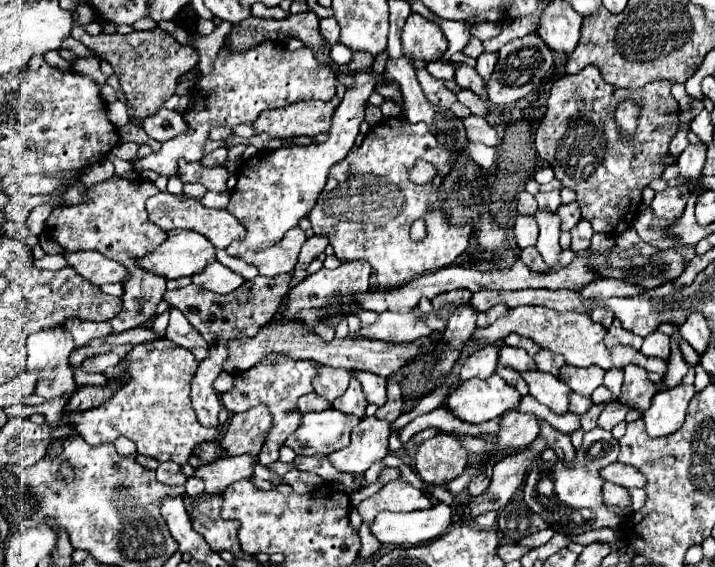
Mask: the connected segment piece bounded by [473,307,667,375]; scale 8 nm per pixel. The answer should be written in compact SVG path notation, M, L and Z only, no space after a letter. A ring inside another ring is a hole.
M517 307L517 309L511 309L507 317L501 317L497 319L491 327L485 327L485 329L475 329L475 335L473 335L473 341L477 343L493 343L493 341L499 341L499 339L505 339L509 333L519 333L523 337L529 337L533 339L535 343L539 343L543 349L549 349L549 351L555 351L555 353L561 353L565 357L565 361L569 365L575 365L575 367L587 367L591 363L603 367L603 369L623 369L627 365L639 365L647 371L653 371L653 373L659 373L659 375L665 375L667 373L667 361L665 359L657 359L657 357L645 357L641 351L629 347L629 345L617 345L617 347L607 347L603 343L605 339L605 333L607 329L601 325L601 323L595 323L591 321L591 317L587 313L559 313L559 311L551 311L547 307Z

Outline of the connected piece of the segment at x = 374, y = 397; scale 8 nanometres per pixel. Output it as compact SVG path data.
M359 371L357 379L363 385L363 393L369 403L375 403L379 407L385 405L385 401L387 401L387 379L385 377Z

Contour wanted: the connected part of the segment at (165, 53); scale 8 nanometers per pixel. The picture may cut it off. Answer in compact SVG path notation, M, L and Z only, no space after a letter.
M73 27L71 35L81 41L93 55L107 61L115 69L129 105L129 119L137 127L141 127L145 117L157 113L163 107L163 103L175 93L175 81L197 65L197 51L191 49L191 45L179 45L169 33L161 31L159 27L149 31L133 31L129 35L99 33L95 37L81 27Z

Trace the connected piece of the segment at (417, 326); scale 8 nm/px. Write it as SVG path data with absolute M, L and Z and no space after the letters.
M381 313L373 325L361 325L359 337L377 339L385 343L409 343L419 337L427 337L429 327L419 323L411 313Z

